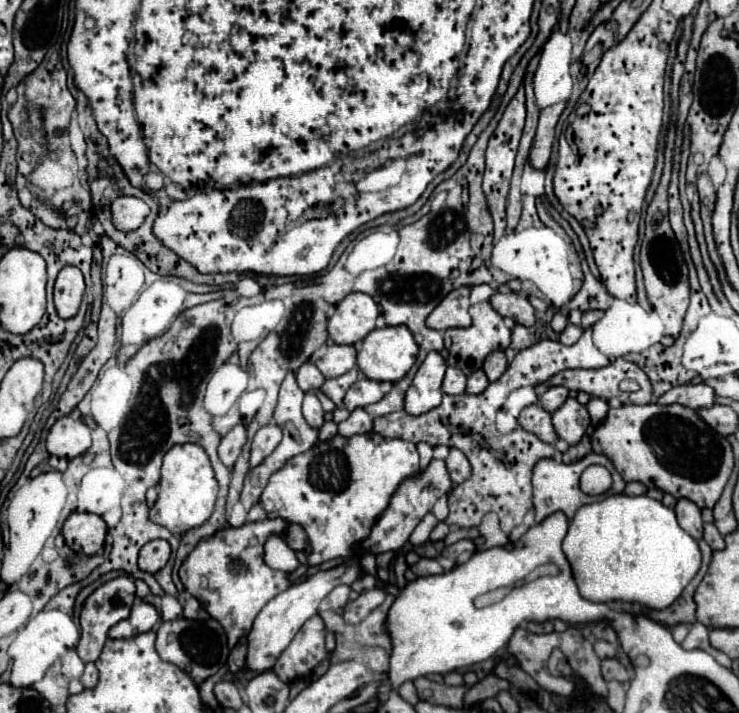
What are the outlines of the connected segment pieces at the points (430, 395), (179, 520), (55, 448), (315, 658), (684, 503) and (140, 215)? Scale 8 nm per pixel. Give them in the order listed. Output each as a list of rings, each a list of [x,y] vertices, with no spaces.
[[[431,351],[427,359],[421,363],[421,367],[417,369],[413,383],[405,393],[405,407],[403,407],[405,413],[421,415],[441,405],[441,397],[443,397],[441,381],[443,381],[445,369],[447,365],[443,357],[437,351]]]
[[[195,443],[173,445],[163,457],[159,497],[151,509],[151,521],[171,529],[175,537],[181,537],[187,529],[199,527],[203,525],[203,521],[207,521],[207,517],[211,517],[217,491],[219,491],[219,485],[213,475],[213,467],[205,449]]]
[[[61,417],[47,435],[47,451],[55,457],[73,459],[91,447],[91,429],[81,419]]]
[[[319,615],[307,621],[291,645],[281,653],[273,671],[279,675],[281,681],[291,683],[297,677],[309,675],[323,659],[326,659],[325,648],[326,629]]]
[[[677,499],[675,515],[679,517],[679,525],[697,541],[703,537],[703,521],[699,507],[689,499]]]
[[[117,197],[111,203],[113,225],[119,231],[135,231],[145,221],[149,213],[149,205],[137,197]]]

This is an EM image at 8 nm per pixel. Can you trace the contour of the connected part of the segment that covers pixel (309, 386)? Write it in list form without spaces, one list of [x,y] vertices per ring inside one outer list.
[[[303,363],[301,369],[297,371],[297,385],[303,391],[317,391],[323,385],[323,381],[325,381],[325,377],[313,363]]]

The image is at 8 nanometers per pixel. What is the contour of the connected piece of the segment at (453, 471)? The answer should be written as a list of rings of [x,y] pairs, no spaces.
[[[451,449],[451,453],[449,453],[445,463],[447,463],[447,469],[449,469],[451,481],[455,485],[459,485],[459,483],[463,483],[465,479],[471,477],[471,465],[469,465],[467,457],[459,449]]]

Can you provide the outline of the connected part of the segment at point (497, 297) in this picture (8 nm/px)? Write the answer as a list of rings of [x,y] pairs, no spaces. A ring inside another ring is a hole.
[[[497,291],[491,297],[491,305],[501,317],[511,317],[511,319],[515,319],[517,323],[521,323],[525,327],[531,327],[535,323],[535,309],[531,307],[529,299],[519,295],[519,293],[513,293],[513,291],[511,293],[501,293],[501,291]]]

